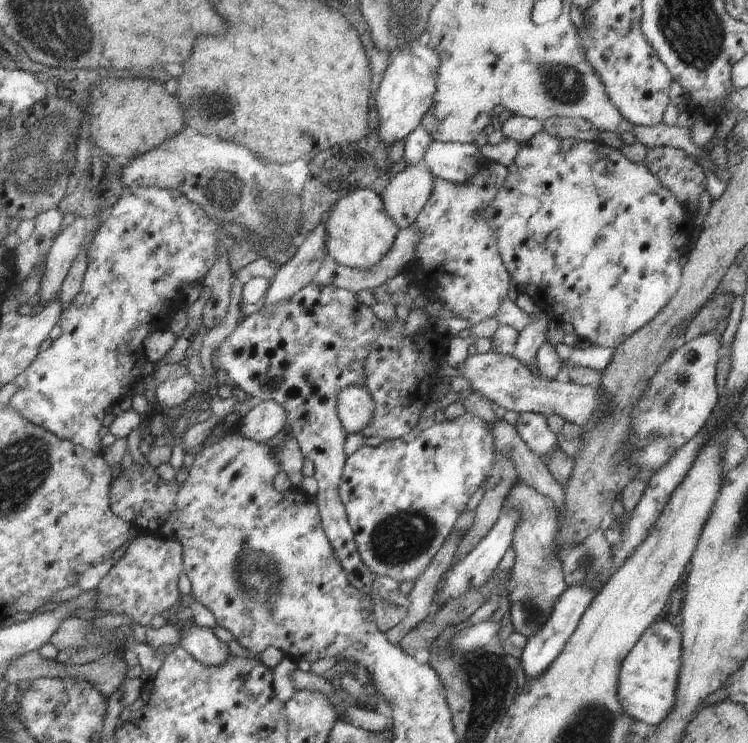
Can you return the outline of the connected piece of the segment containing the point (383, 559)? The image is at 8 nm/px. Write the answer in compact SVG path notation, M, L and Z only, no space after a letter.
M468 411L457 419L435 423L424 431L413 429L405 436L383 441L378 446L363 446L349 456L339 493L367 568L379 576L389 576L399 584L412 582L415 585L450 538L455 524L466 512L471 496L493 474L495 451L488 422Z

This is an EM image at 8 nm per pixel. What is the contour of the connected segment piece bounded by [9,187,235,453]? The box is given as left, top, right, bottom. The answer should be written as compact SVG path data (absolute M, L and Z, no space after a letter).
M138 187L127 190L123 196L117 201L117 204L109 210L109 215L106 216L105 222L100 226L100 229L93 235L93 238L88 242L88 269L82 284L80 293L75 297L73 304L66 308L61 315L59 327L62 330L61 336L55 339L52 345L38 354L38 357L33 361L33 364L20 374L13 384L16 384L17 390L13 397L9 400L9 404L14 406L22 415L25 415L31 422L36 425L44 426L47 430L58 434L62 439L71 439L79 446L100 452L101 438L105 432L104 423L108 416L105 414L109 406L115 404L125 396L133 397L134 388L138 382L143 380L143 368L147 364L147 356L143 349L145 338L155 332L155 330L167 330L171 326L171 322L175 320L177 312L183 306L185 298L187 298L187 290L195 283L207 283L208 277L211 275L211 267L215 264L218 257L218 248L225 245L230 252L230 248L235 242L229 242L231 236L224 229L219 228L219 224L213 220L214 218L196 202L191 202L183 193L173 189L160 189L159 187Z

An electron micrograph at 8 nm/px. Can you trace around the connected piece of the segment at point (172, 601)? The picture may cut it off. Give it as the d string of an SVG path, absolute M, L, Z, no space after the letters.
M143 534L131 540L121 559L100 580L97 609L107 615L127 614L136 624L147 628L155 616L164 616L182 605L184 599L177 584L184 571L184 548L179 542Z

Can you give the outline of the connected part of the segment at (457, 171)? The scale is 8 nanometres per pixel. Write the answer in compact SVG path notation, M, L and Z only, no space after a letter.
M433 141L426 152L424 165L441 177L456 183L466 183L480 168L483 160L479 147L472 143Z

